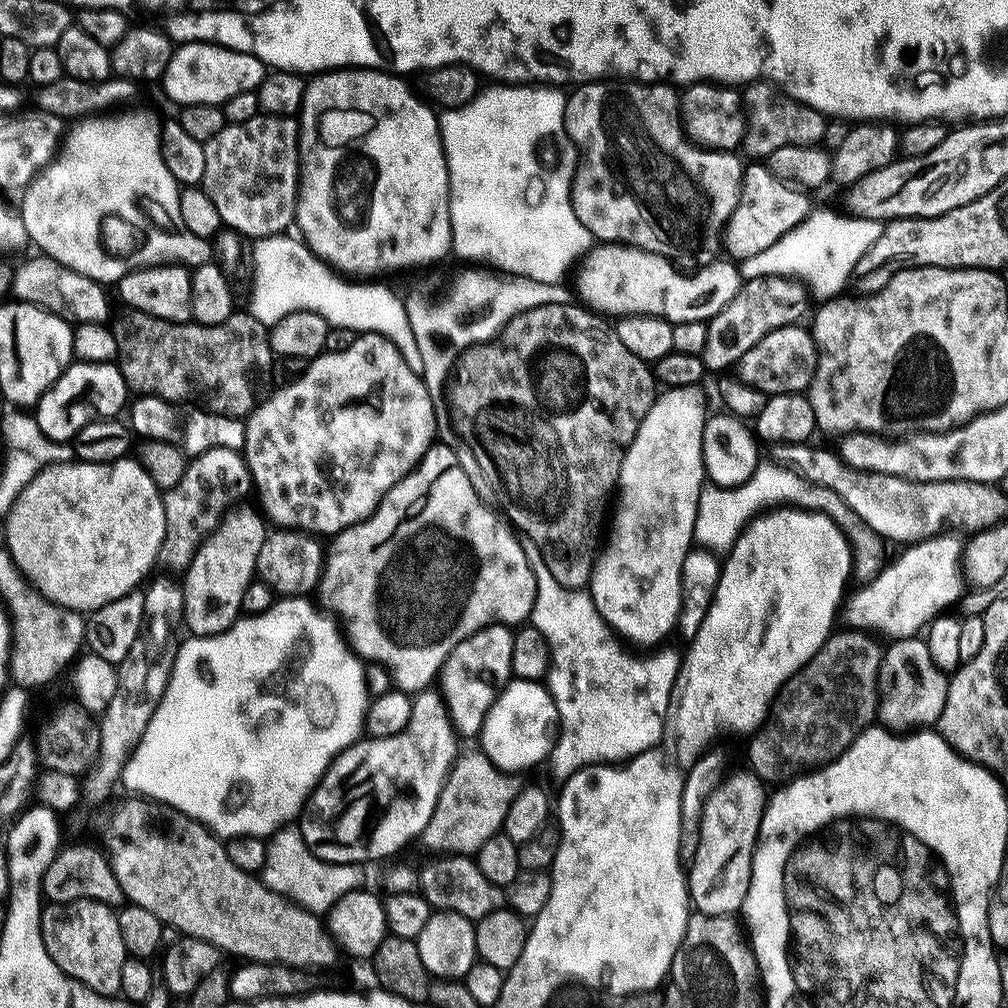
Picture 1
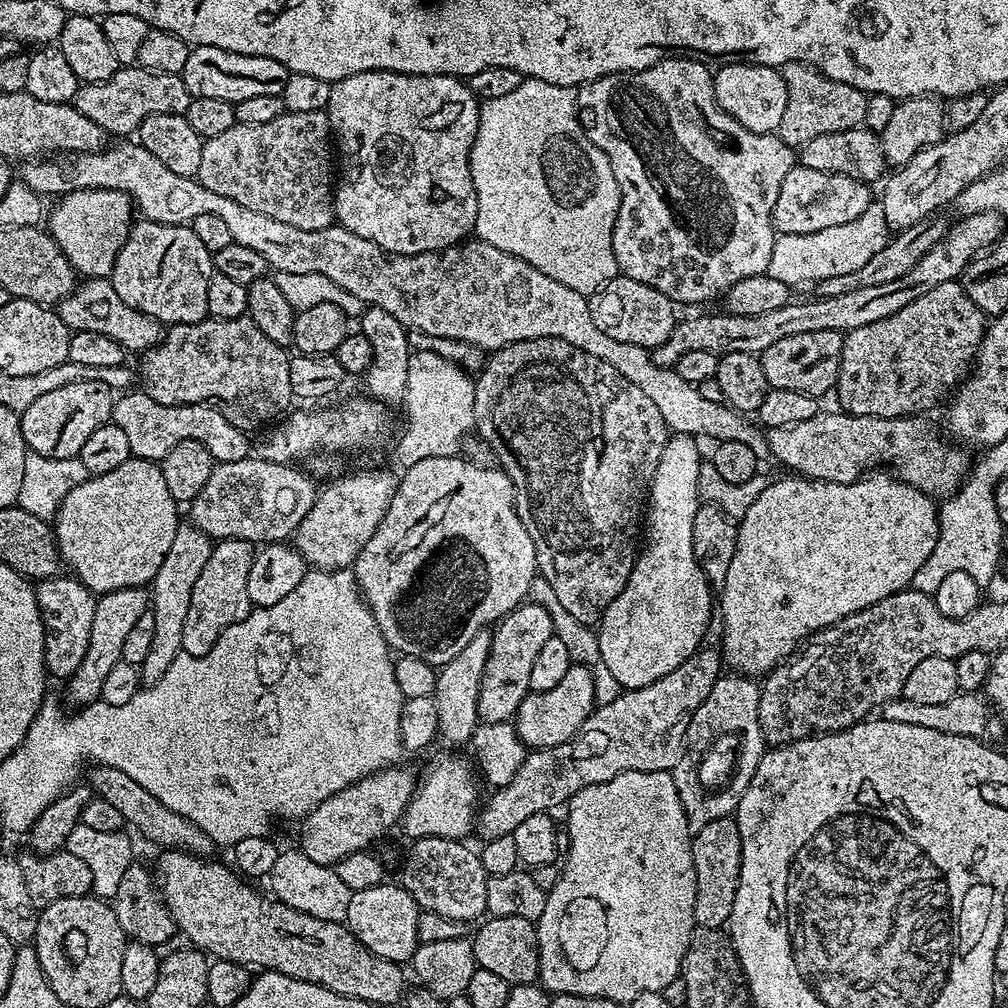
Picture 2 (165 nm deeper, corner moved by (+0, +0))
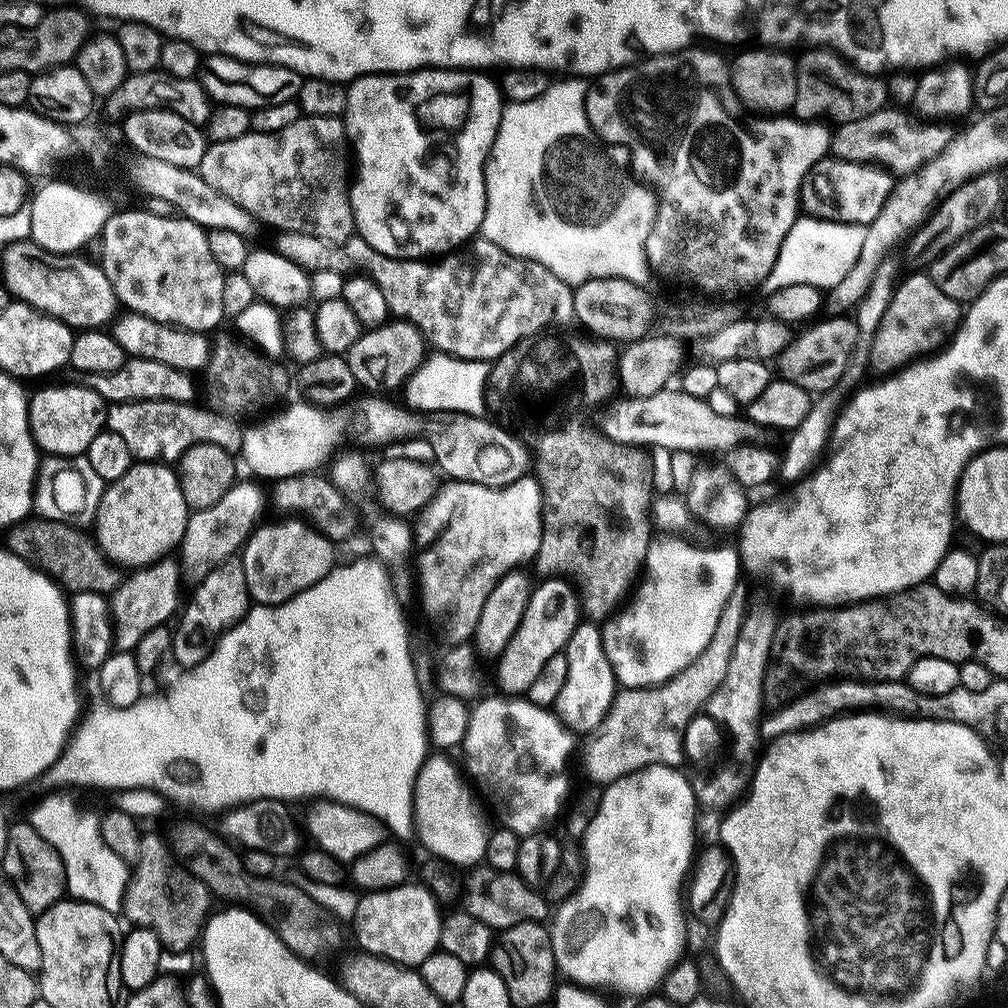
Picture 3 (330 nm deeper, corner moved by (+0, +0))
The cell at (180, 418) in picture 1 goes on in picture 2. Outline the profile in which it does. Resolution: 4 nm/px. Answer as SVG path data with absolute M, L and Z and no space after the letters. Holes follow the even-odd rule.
M128 390L115 397L111 423L126 433L132 456L137 460L159 462L171 448L178 446L178 442L187 440L202 442L202 446L210 450L213 461L222 464L247 460L250 456L249 433L238 430L238 426L226 422L220 409L211 403L166 406L162 402L154 402L154 398L147 396L143 390Z

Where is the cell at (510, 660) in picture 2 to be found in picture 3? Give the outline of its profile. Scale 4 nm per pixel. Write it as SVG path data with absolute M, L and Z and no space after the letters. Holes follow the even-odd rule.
M544 578L532 590L532 597L526 606L526 614L522 614L522 622L518 622L518 630L506 642L506 650L495 661L496 684L501 693L516 698L527 693L530 682L538 678L542 666L554 658L554 654L564 652L577 624L582 620L582 609L576 595L576 589L567 580Z

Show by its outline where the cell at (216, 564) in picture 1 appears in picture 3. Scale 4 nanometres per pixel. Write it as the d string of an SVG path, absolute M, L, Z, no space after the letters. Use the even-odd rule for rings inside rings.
M233 558L222 561L218 567L210 570L210 574L206 574L195 587L196 593L193 594L192 601L188 605L187 603L183 605L172 634L170 656L171 659L176 659L181 664L181 669L184 670L198 666L204 661L216 647L216 641L229 628L244 619L250 607L243 559Z

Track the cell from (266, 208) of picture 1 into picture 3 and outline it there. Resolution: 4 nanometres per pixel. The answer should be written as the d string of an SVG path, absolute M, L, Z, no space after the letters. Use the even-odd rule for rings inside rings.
M302 114L278 135L274 132L251 131L242 134L242 138L233 138L230 142L209 143L206 154L202 154L198 173L214 190L244 207L261 225L269 224L281 233L310 234L328 246L343 246L356 232L348 156L350 160L350 141L341 117L318 118Z

